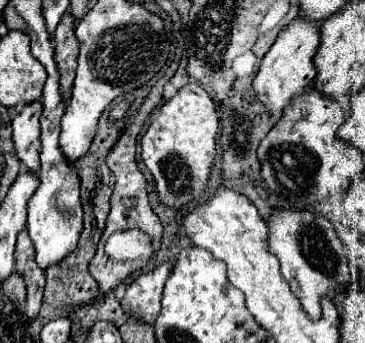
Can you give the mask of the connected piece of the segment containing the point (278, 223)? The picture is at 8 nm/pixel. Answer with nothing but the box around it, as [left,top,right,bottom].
[267,208,349,320]

